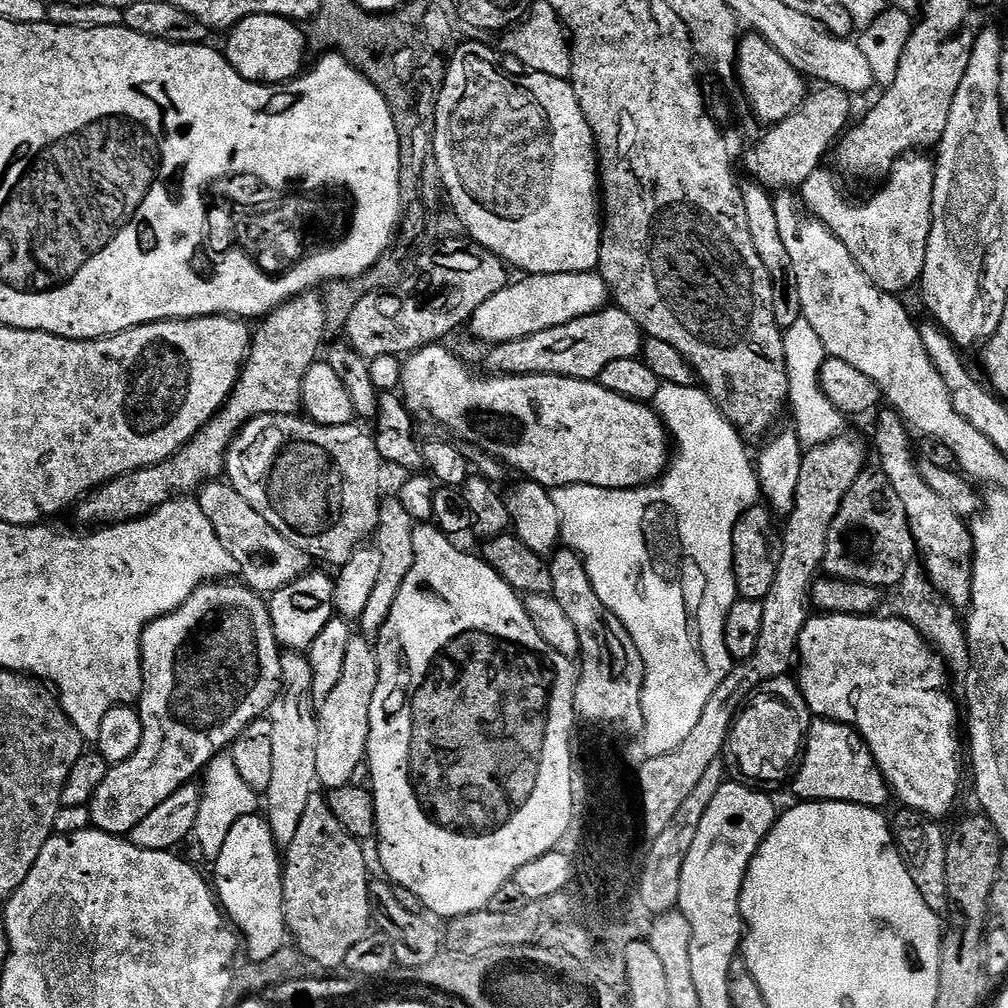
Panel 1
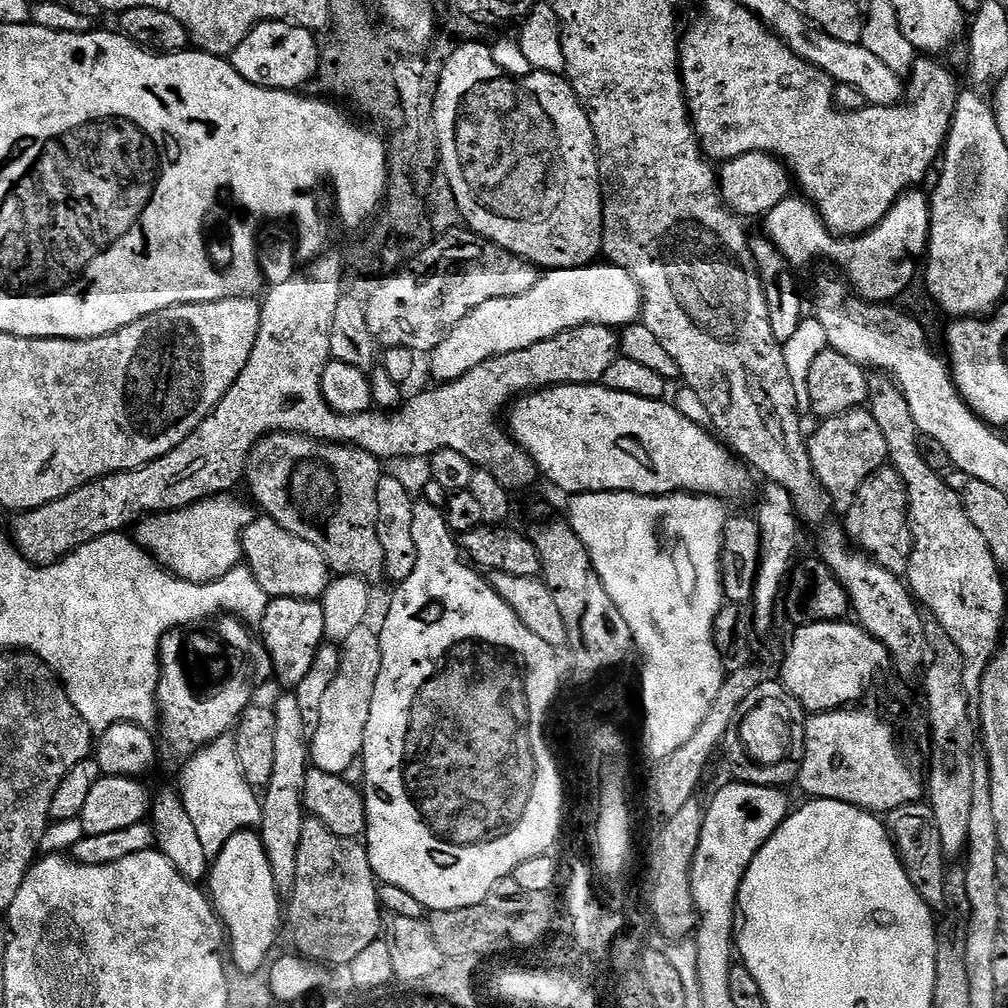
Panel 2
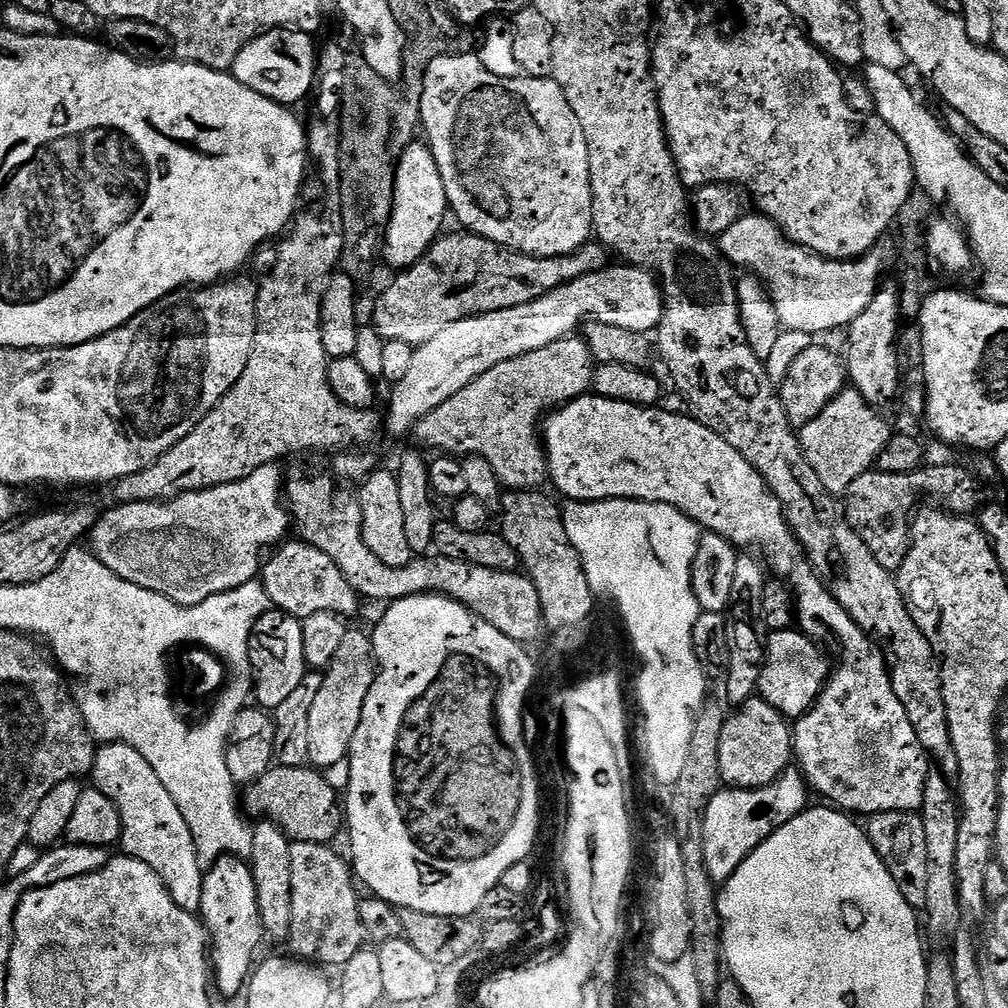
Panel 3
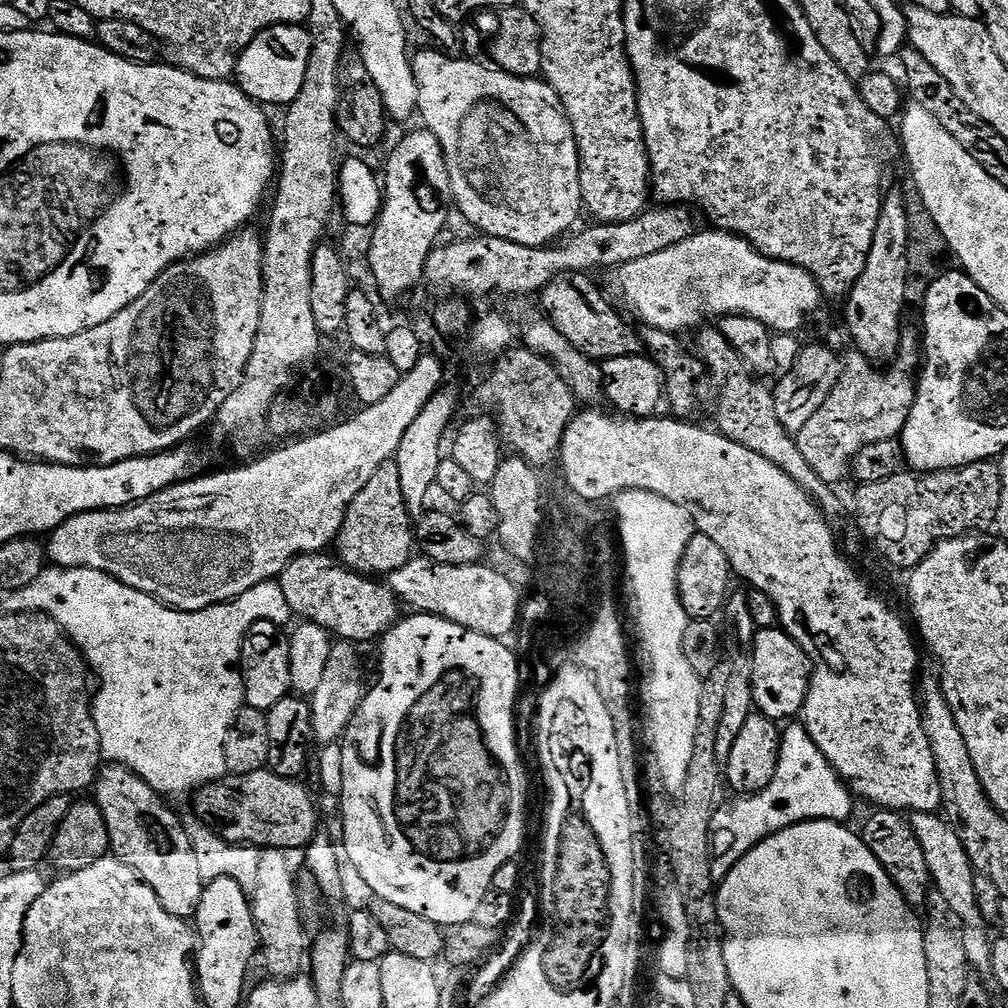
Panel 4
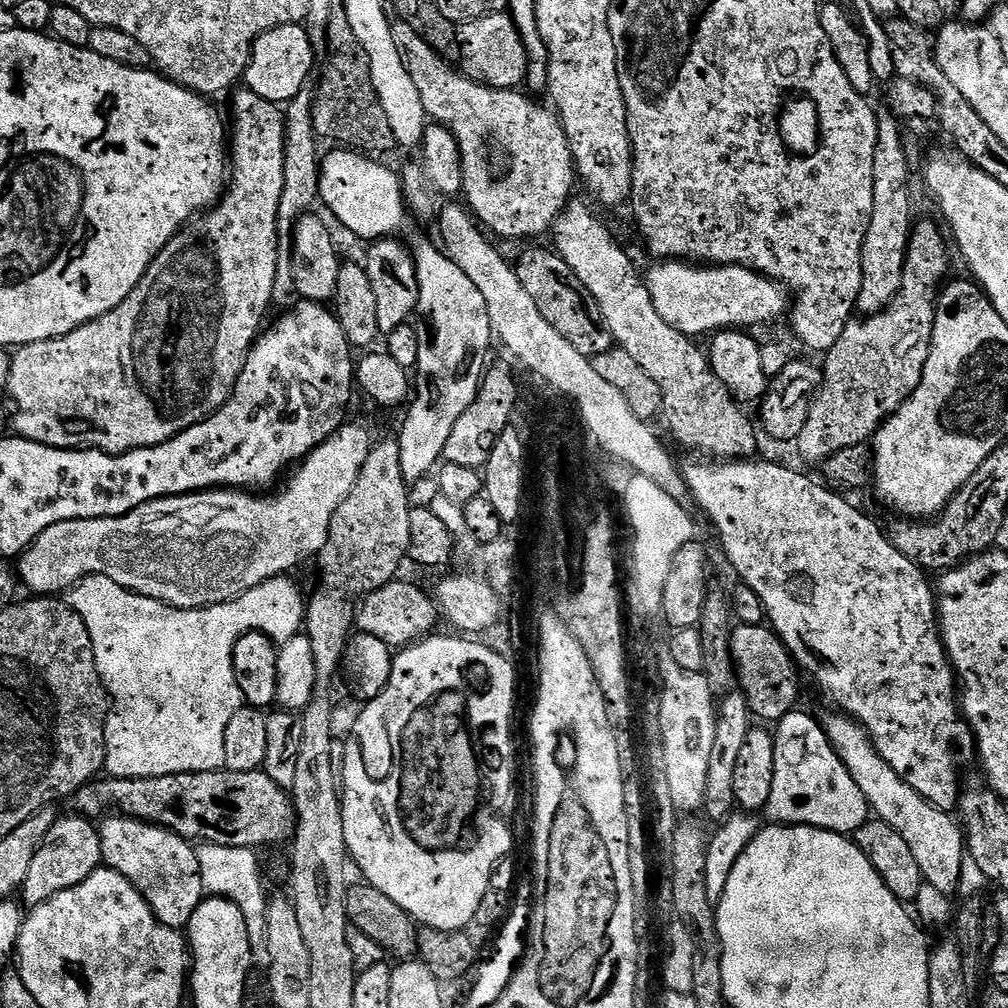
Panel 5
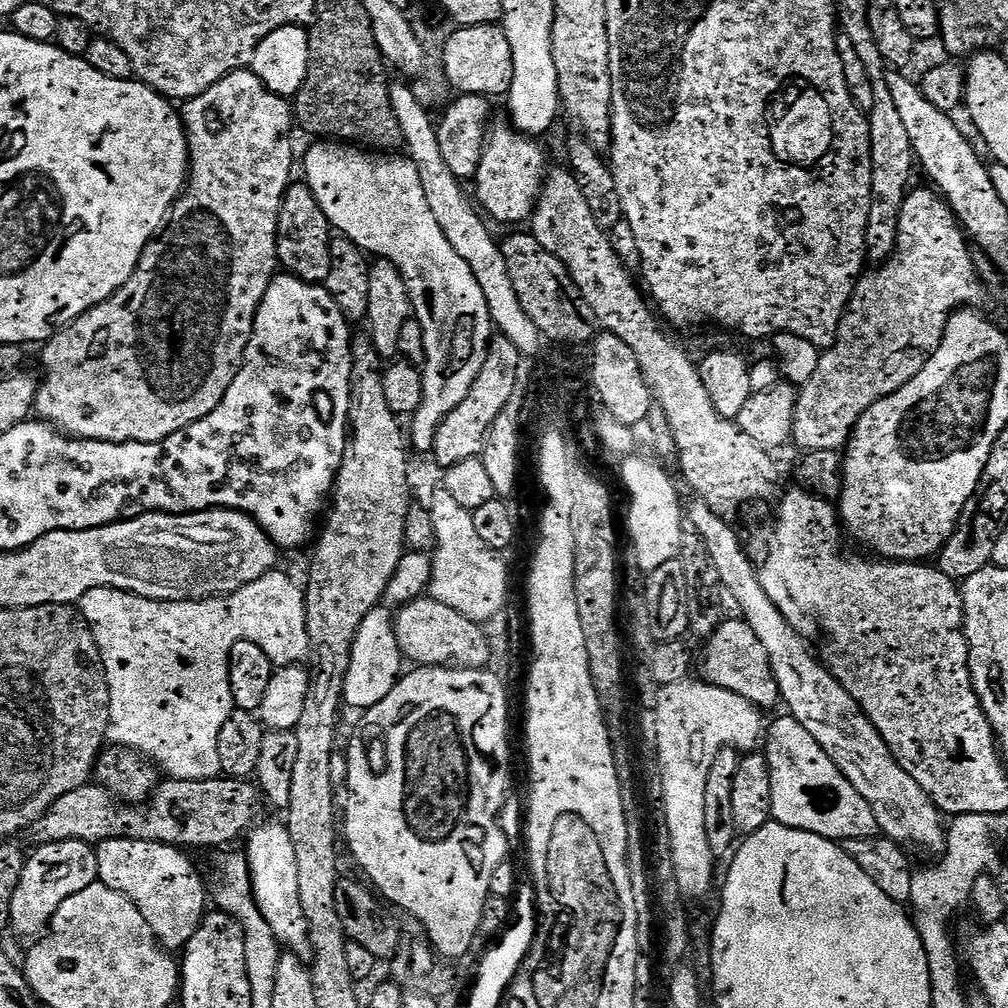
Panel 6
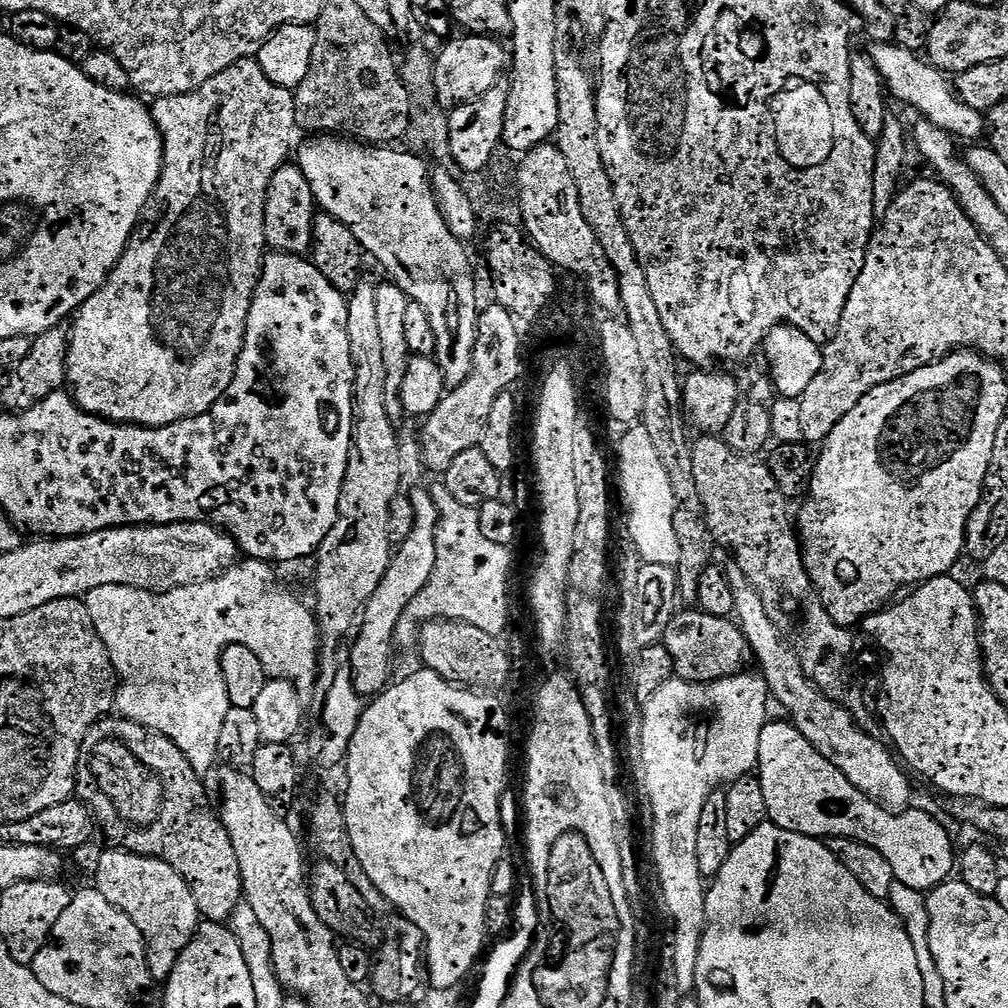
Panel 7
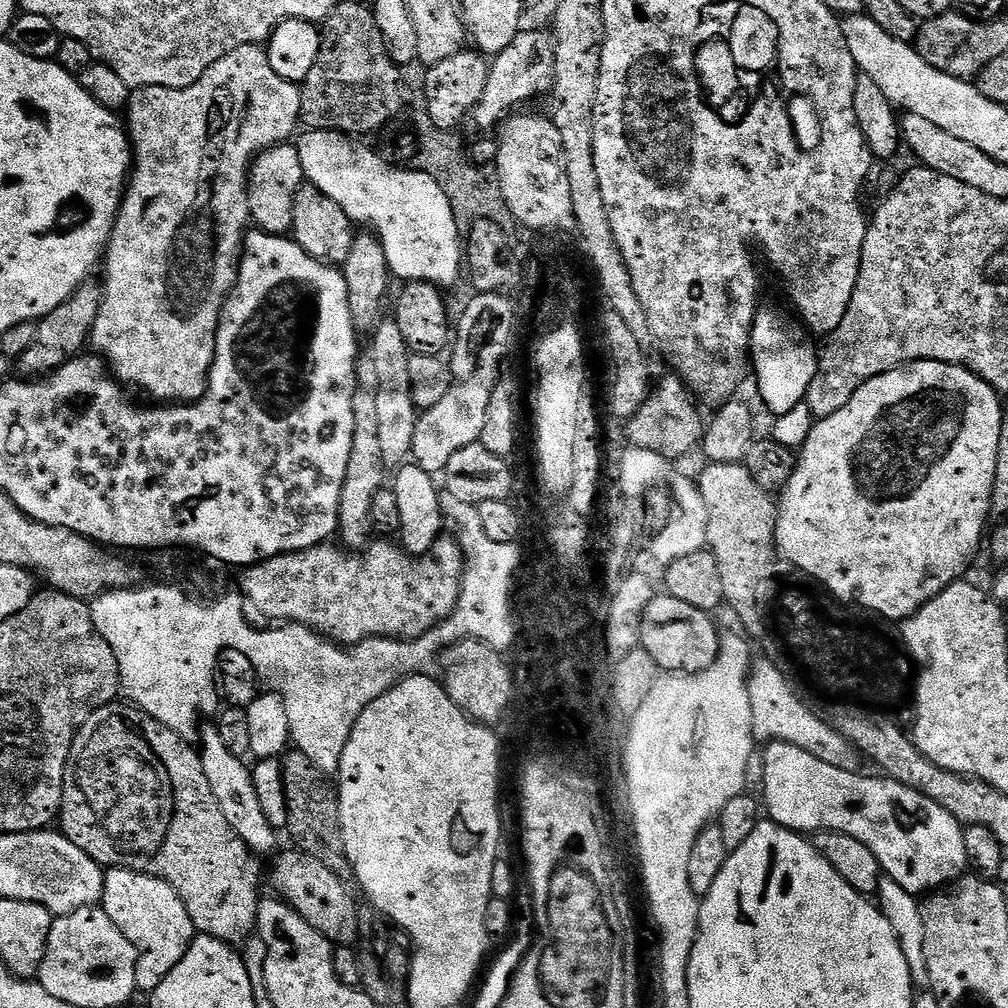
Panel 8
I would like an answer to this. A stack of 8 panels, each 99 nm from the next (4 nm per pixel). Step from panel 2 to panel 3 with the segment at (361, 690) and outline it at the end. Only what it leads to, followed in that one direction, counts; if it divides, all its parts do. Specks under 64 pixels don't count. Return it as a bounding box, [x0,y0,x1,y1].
[308,628,377,770]

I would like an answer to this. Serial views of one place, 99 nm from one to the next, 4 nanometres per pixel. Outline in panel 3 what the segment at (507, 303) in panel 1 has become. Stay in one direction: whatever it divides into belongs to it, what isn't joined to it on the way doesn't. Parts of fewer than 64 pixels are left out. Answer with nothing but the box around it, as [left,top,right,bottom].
[386,266,664,436]

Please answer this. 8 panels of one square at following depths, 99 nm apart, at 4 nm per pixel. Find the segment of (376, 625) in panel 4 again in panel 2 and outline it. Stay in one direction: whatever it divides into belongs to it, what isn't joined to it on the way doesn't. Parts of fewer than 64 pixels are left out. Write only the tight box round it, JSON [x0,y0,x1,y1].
[240,518,321,600]

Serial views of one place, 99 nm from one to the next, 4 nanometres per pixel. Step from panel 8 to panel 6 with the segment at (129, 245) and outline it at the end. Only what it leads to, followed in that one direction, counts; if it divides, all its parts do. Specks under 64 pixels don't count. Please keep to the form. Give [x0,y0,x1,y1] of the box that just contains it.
[34,70,294,444]

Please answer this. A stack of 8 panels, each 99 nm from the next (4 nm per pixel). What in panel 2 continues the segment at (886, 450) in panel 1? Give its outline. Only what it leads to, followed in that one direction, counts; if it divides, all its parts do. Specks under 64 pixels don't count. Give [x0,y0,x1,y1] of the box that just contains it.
[866,374,1004,674]

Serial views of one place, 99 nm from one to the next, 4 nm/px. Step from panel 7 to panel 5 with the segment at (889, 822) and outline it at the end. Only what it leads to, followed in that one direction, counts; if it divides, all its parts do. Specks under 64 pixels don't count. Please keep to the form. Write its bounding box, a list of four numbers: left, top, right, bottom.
[766,711,870,834]

